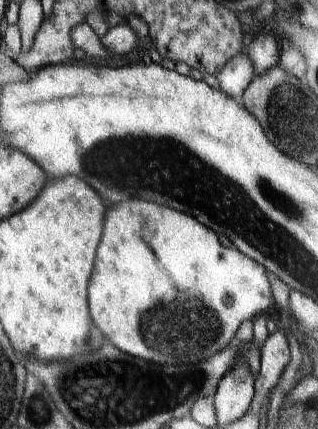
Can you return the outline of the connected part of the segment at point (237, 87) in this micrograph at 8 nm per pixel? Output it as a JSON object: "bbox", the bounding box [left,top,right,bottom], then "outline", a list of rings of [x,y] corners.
{"bbox":[215,51,255,101],"outline":[[[243,51],[228,60],[224,68],[215,75],[220,84],[220,90],[230,98],[240,101],[244,90],[255,76],[254,66],[252,66],[252,60],[248,58],[248,54]]]}

